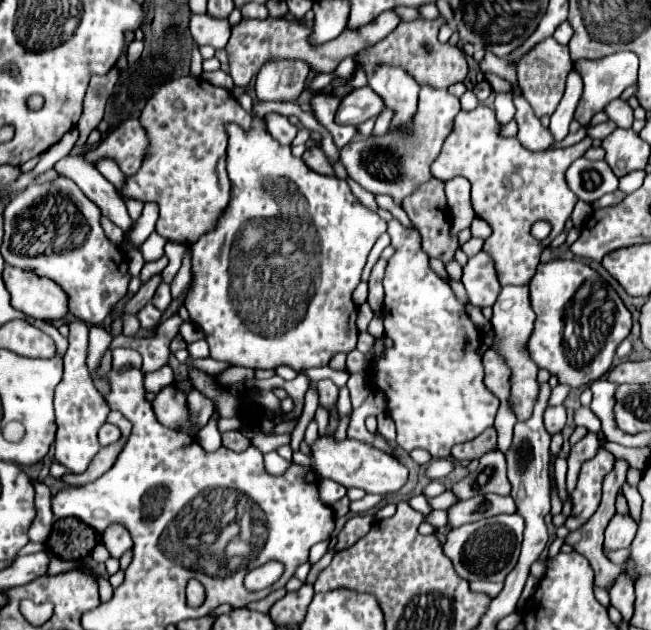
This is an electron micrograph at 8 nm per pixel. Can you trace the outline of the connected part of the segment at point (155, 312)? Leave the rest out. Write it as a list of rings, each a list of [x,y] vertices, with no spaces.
[[[150,302],[138,312],[138,320],[140,320],[140,326],[144,326],[146,330],[154,330],[154,324],[158,324],[162,312],[158,308],[154,308]]]

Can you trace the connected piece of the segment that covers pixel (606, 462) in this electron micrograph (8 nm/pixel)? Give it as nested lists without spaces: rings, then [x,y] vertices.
[[[598,448],[596,456],[582,464],[576,490],[572,492],[574,508],[568,520],[564,522],[564,526],[570,532],[578,530],[596,512],[602,494],[602,480],[612,466],[614,466],[614,456],[606,448]]]

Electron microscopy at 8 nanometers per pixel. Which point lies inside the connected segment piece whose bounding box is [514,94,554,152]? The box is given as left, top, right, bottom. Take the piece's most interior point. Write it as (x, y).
(531, 134)

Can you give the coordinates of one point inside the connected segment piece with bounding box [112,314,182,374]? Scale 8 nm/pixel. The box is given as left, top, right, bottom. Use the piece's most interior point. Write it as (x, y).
(154, 350)

